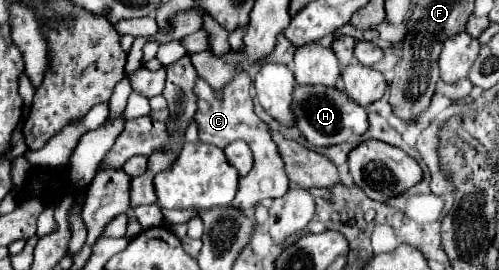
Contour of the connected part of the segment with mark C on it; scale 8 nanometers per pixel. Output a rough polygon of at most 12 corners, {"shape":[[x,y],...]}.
{"shape":[[248,73],[222,89],[198,79],[198,139],[222,147],[242,139],[254,167],[232,207],[288,191],[268,125],[254,113]]}

